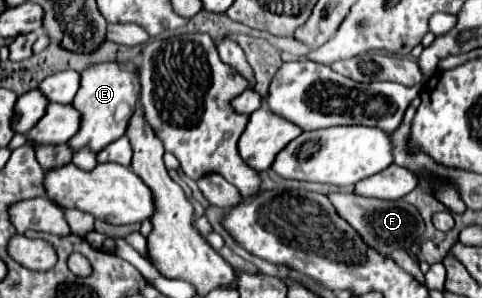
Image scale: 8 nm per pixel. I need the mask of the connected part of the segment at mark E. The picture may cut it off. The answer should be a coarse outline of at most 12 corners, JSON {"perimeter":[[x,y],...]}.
{"perimeter":[[118,63],[82,73],[72,107],[72,151],[92,153],[124,135],[138,103]]}

